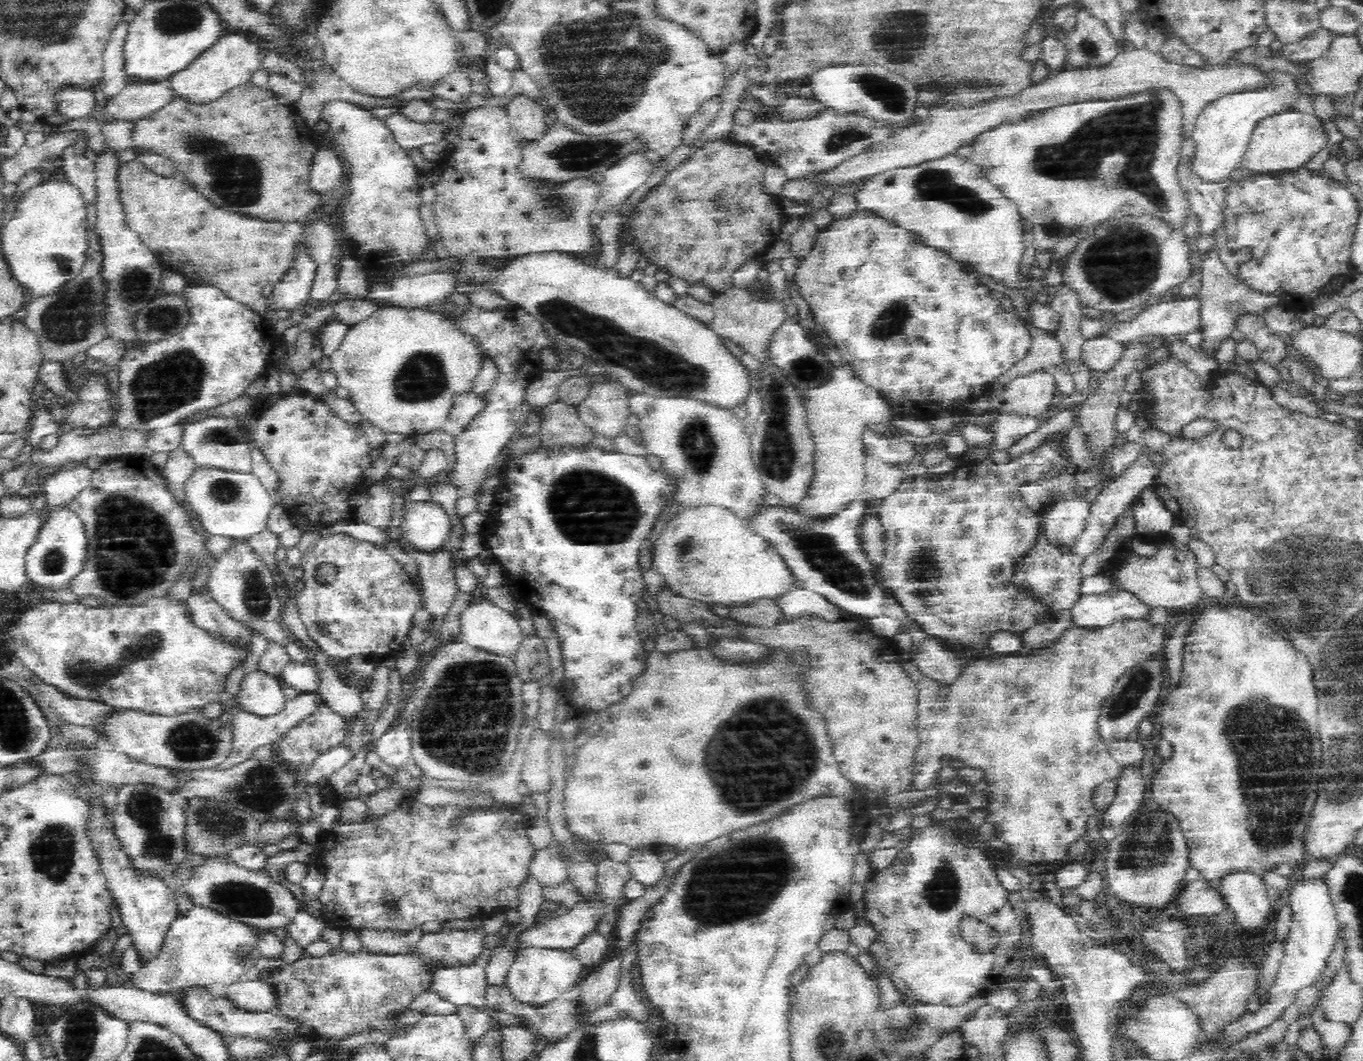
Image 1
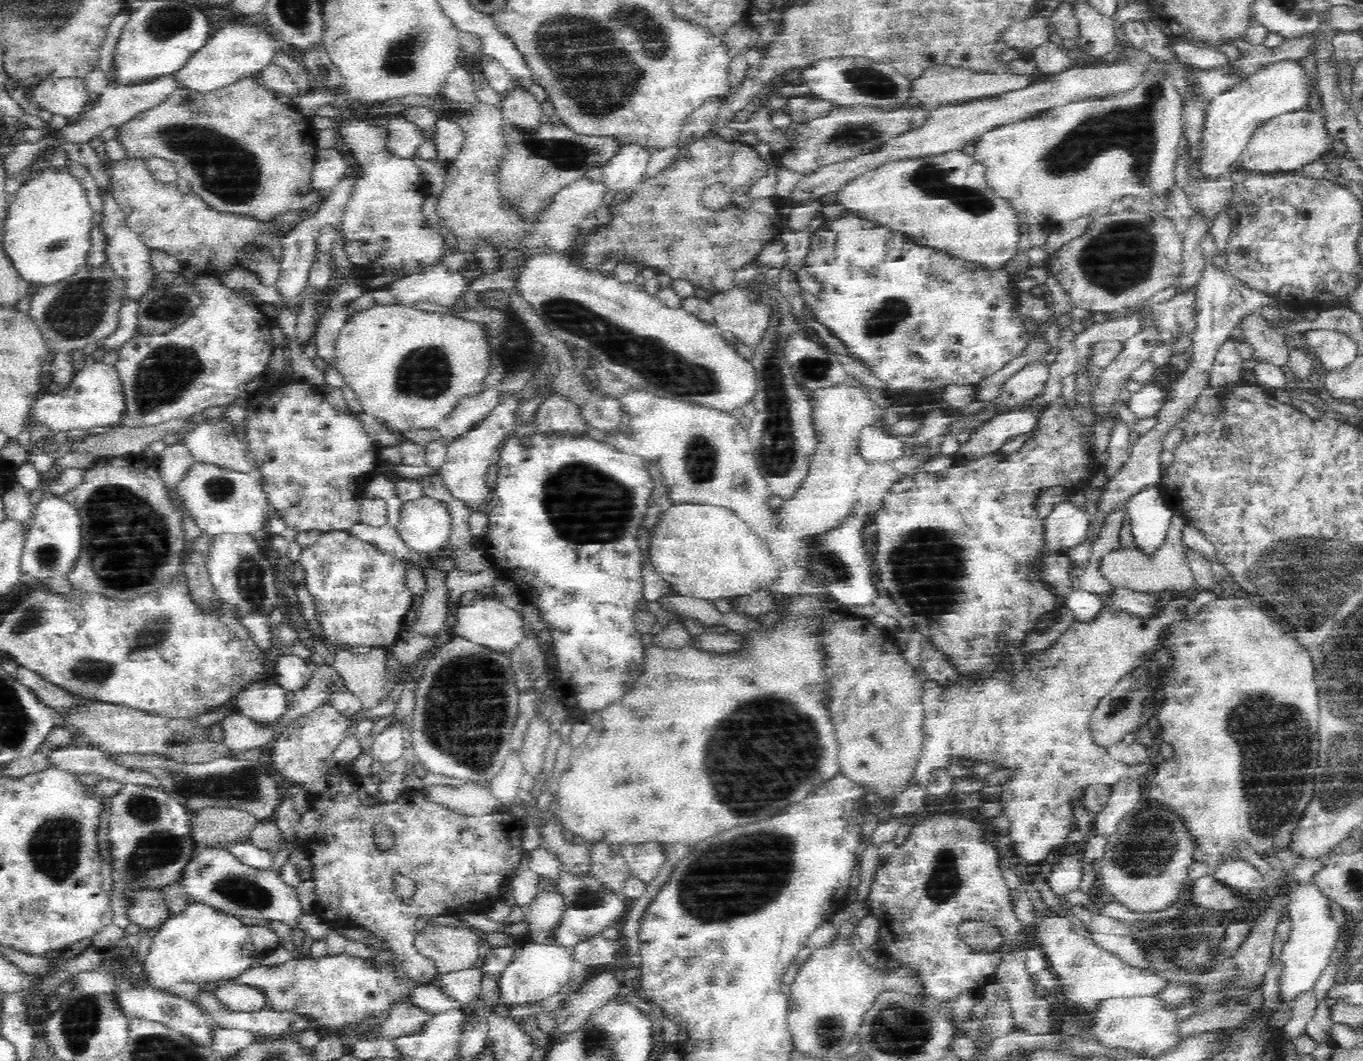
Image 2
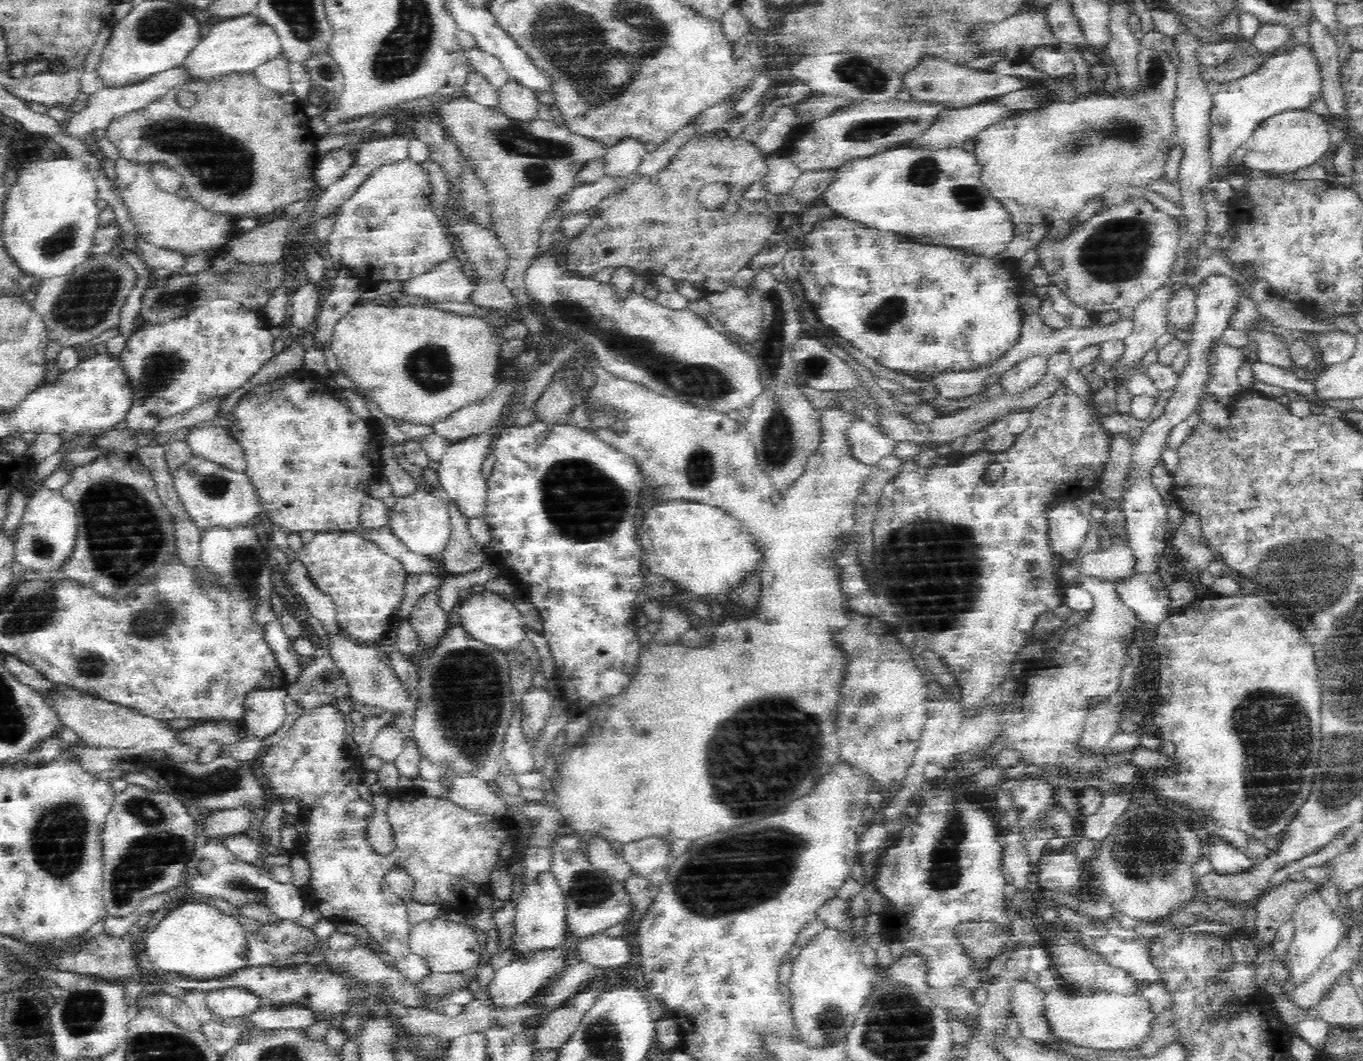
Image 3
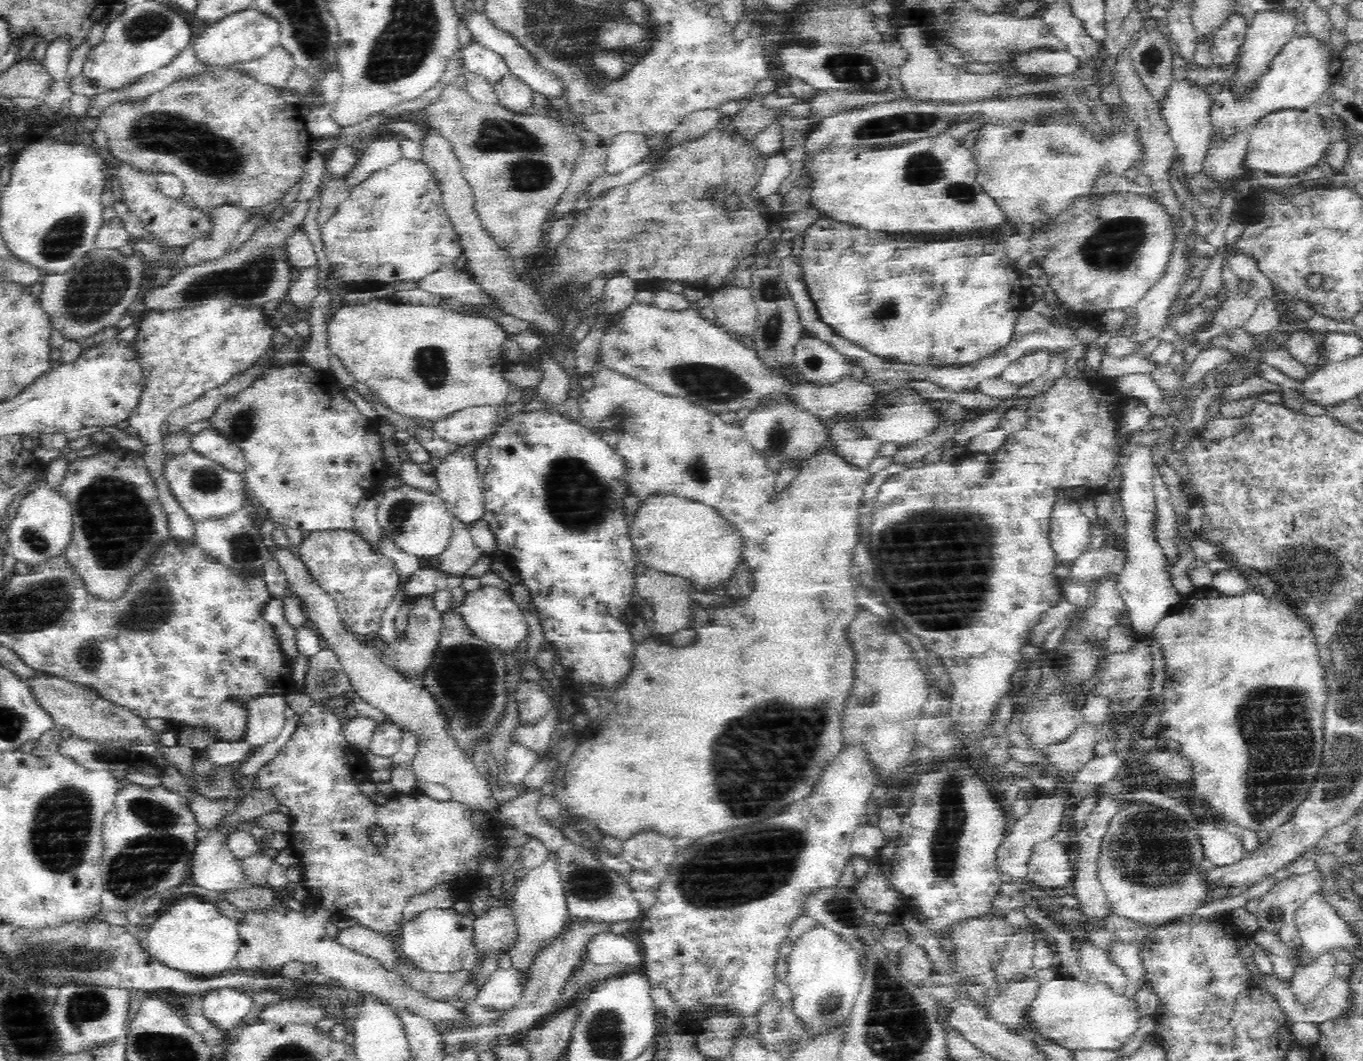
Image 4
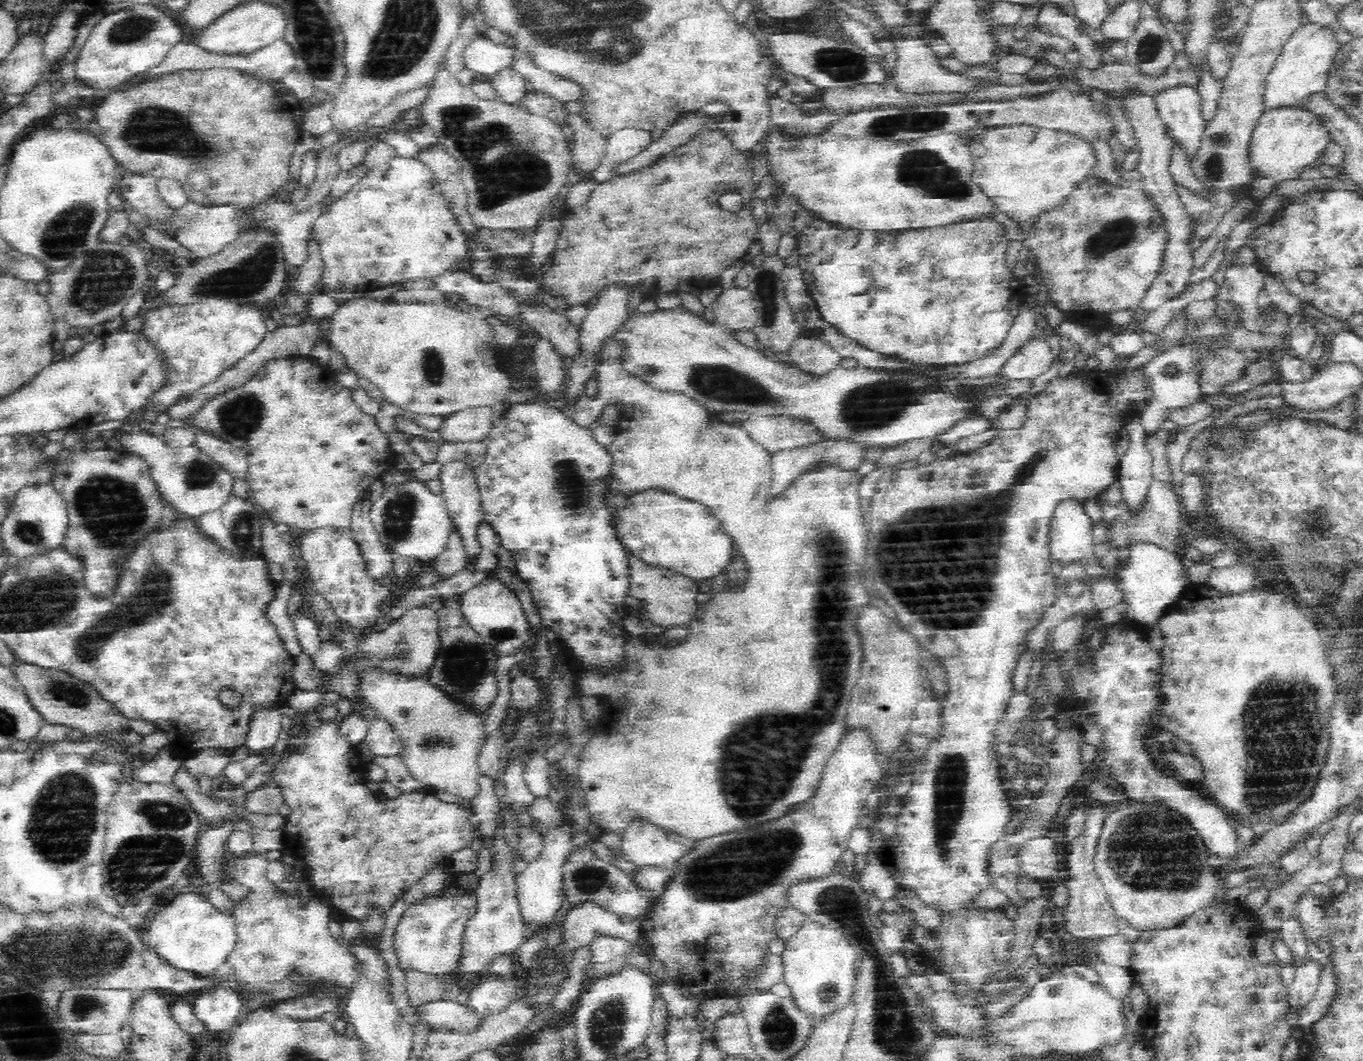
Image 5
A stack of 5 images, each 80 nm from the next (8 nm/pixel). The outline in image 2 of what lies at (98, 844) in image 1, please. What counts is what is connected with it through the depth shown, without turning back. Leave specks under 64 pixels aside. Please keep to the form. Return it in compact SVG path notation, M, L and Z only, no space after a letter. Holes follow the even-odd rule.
M160 890L132 892L130 899L134 903L134 906L128 910L130 922L139 926L142 934L150 930L156 932L170 914Z

